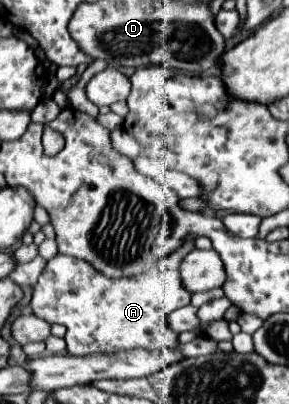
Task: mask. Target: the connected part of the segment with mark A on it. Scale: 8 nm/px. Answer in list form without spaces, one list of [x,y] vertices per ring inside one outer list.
[[[187,235],[177,251],[161,259],[151,271],[131,279],[107,279],[105,275],[99,275],[95,267],[89,267],[87,261],[57,255],[47,263],[35,285],[31,309],[37,317],[67,327],[65,341],[71,355],[107,353],[133,347],[147,347],[151,351],[175,349],[179,345],[179,333],[169,327],[167,317],[191,301],[191,293],[179,279],[179,265],[193,245],[195,237]]]

